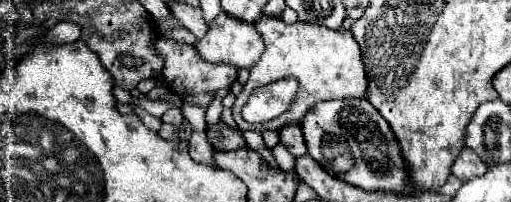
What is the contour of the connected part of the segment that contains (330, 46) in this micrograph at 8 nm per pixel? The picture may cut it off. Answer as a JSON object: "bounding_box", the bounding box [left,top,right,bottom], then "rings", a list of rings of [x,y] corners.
{"bounding_box":[234,18,368,132],"rings":[[[262,18],[256,22],[256,30],[264,38],[264,54],[260,60],[250,68],[250,78],[236,98],[234,104],[234,120],[240,130],[256,130],[264,132],[268,128],[254,128],[248,124],[240,112],[242,106],[246,104],[250,92],[258,86],[266,86],[270,82],[294,76],[300,84],[300,114],[284,114],[278,120],[270,122],[270,128],[280,132],[288,124],[298,124],[304,120],[304,112],[312,108],[312,104],[318,104],[320,100],[332,100],[332,98],[364,98],[366,88],[368,88],[368,78],[364,70],[364,62],[360,56],[360,46],[356,44],[352,32],[340,28],[340,30],[330,30],[318,24],[306,24],[306,22],[296,22],[296,24],[286,24],[282,18]]]}

